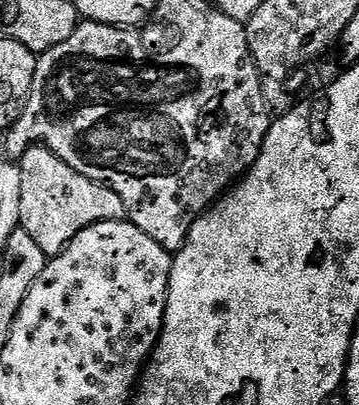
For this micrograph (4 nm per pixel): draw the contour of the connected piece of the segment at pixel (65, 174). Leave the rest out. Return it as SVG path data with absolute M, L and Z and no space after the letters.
M45 146L31 147L18 160L17 166L21 177L19 226L33 236L33 241L37 241L49 257L58 255L81 229L126 216L125 205L113 189L77 173L77 169L65 165L61 157Z

